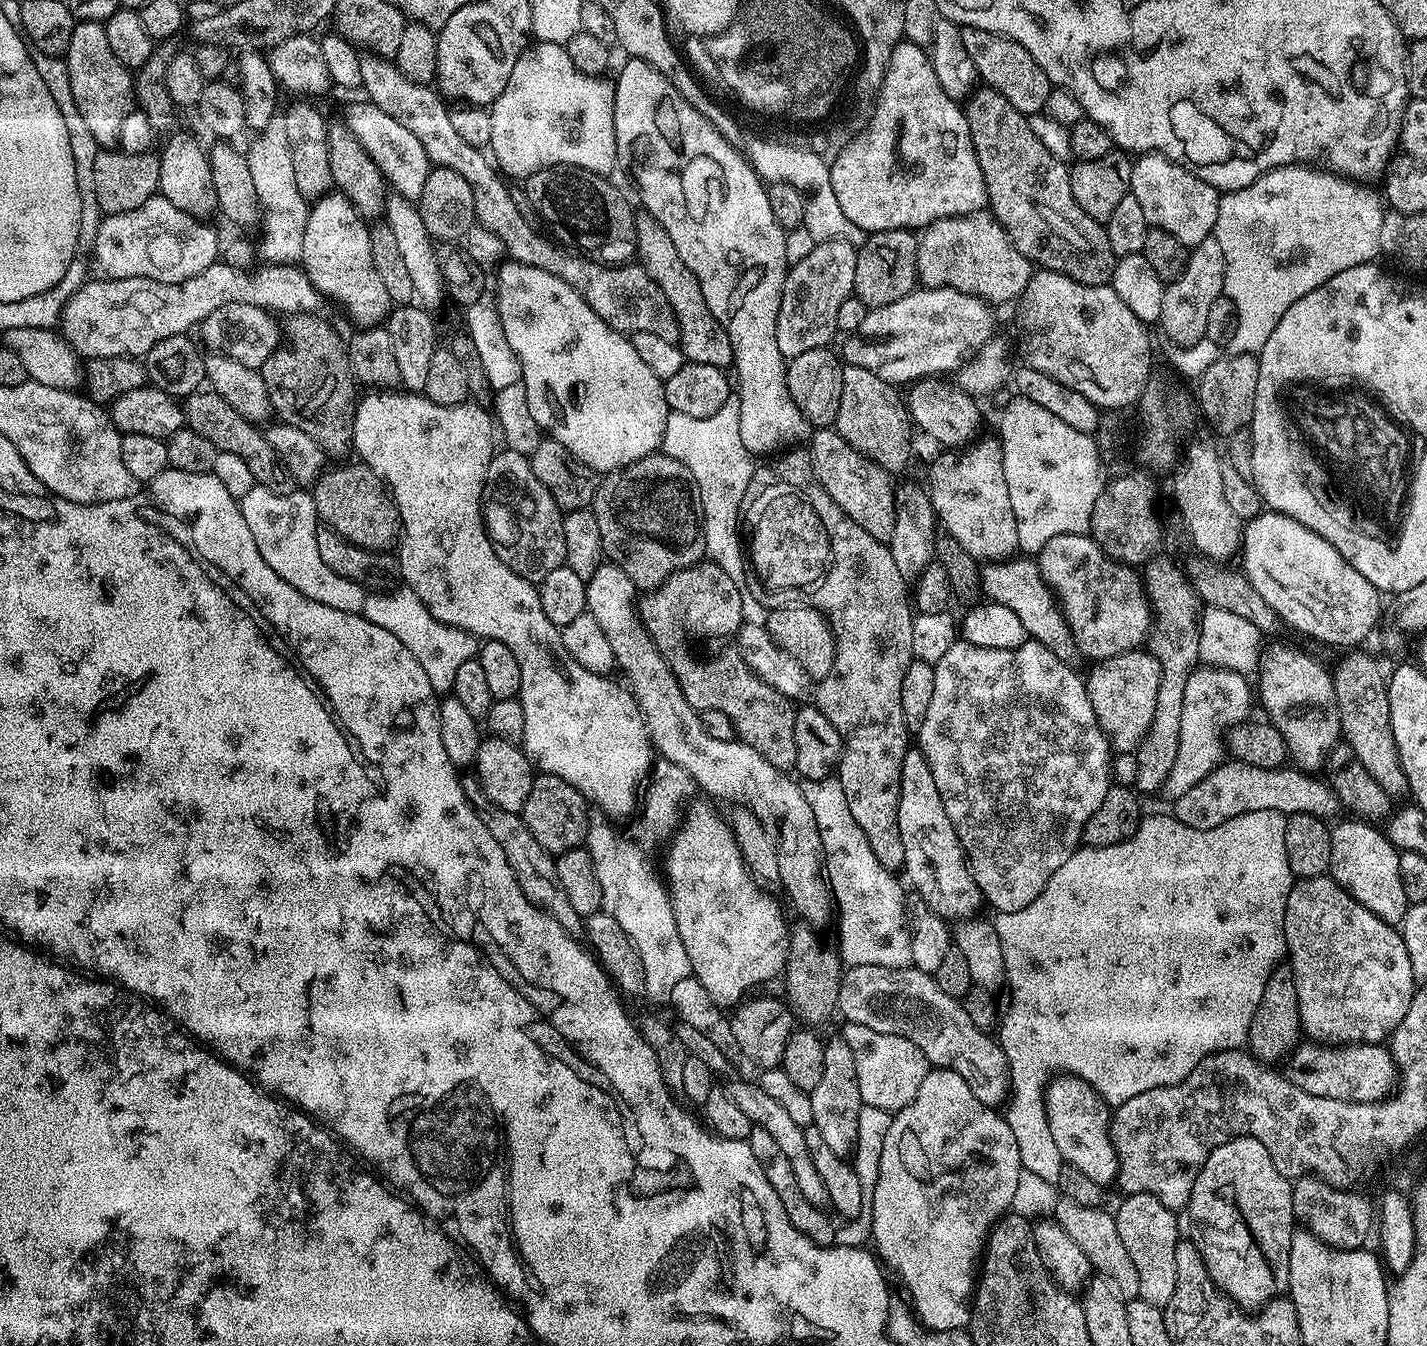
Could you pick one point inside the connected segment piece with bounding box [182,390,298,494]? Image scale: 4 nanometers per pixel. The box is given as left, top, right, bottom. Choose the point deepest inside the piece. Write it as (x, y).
(207, 413)

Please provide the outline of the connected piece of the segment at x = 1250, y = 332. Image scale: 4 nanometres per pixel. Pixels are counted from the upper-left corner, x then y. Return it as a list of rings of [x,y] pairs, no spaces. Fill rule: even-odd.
[[[1312,166],[1271,168],[1257,180],[1250,182],[1250,186],[1234,188],[1221,195],[1214,235],[1218,246],[1222,246],[1224,259],[1223,295],[1232,303],[1234,313],[1232,337],[1226,345],[1229,353],[1259,354],[1266,346],[1266,338],[1270,338],[1274,326],[1278,326],[1282,314],[1286,314],[1286,310],[1290,310],[1290,306],[1294,306],[1298,298],[1310,294],[1310,290],[1322,286],[1330,278],[1334,278],[1334,274],[1342,274],[1342,270],[1350,270],[1354,266],[1377,259],[1380,252],[1380,233],[1376,228],[1382,230],[1382,222],[1386,219],[1386,208],[1381,197],[1375,191],[1364,196],[1367,187],[1356,192],[1360,185],[1356,182],[1351,188],[1340,188],[1340,183],[1336,184],[1339,175],[1328,180],[1332,172],[1322,170],[1319,176],[1312,176],[1315,169]],[[1328,188],[1344,192],[1348,200],[1356,200],[1356,204],[1360,204],[1364,212],[1356,212],[1356,208],[1352,208],[1352,216],[1364,216],[1364,220],[1360,220],[1360,224],[1352,220],[1352,228],[1324,228],[1324,196],[1328,196]]]

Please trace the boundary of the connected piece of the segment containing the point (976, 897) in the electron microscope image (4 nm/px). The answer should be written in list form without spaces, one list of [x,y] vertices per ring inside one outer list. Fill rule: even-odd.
[[[910,750],[902,762],[902,782],[898,802],[898,830],[904,851],[903,871],[912,879],[911,887],[938,915],[949,922],[959,922],[977,915],[982,908],[978,882],[974,882],[964,848],[942,806],[934,774],[919,750]]]

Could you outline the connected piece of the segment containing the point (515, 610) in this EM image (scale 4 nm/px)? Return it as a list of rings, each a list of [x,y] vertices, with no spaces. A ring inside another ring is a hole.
[[[400,390],[368,395],[372,396],[366,397],[365,400],[363,397],[357,403],[356,425],[354,426],[352,442],[355,455],[360,455],[357,457],[382,477],[385,485],[390,489],[390,495],[396,503],[396,509],[400,511],[402,539],[398,544],[398,549],[400,548],[398,559],[403,583],[411,588],[414,594],[418,594],[418,598],[426,606],[426,610],[430,610],[430,614],[434,614],[434,618],[438,618],[443,624],[466,630],[471,636],[477,637],[481,641],[497,640],[502,642],[502,646],[507,646],[514,654],[514,658],[518,658],[518,670],[522,674],[518,699],[522,706],[523,721],[525,722],[522,747],[533,765],[543,775],[557,776],[562,778],[562,782],[570,782],[570,786],[574,786],[574,790],[578,790],[583,796],[592,796],[592,800],[600,800],[600,804],[604,804],[604,808],[608,808],[608,812],[628,812],[628,804],[632,804],[632,788],[636,788],[636,780],[640,780],[640,772],[644,772],[644,764],[648,764],[648,747],[652,745],[648,728],[644,725],[644,716],[636,704],[636,697],[623,683],[620,683],[621,685],[615,684],[615,679],[587,672],[585,668],[578,666],[578,662],[574,662],[574,658],[570,658],[570,654],[566,654],[566,646],[562,646],[560,629],[556,627],[554,622],[550,622],[550,618],[546,618],[546,610],[542,610],[537,585],[533,581],[514,574],[514,570],[510,570],[510,566],[506,566],[502,562],[502,558],[498,558],[492,540],[488,536],[488,529],[484,527],[482,511],[486,470],[494,455],[494,447],[492,448],[494,420],[489,409],[475,402],[465,402],[454,406],[435,405],[423,394],[405,394]]]

